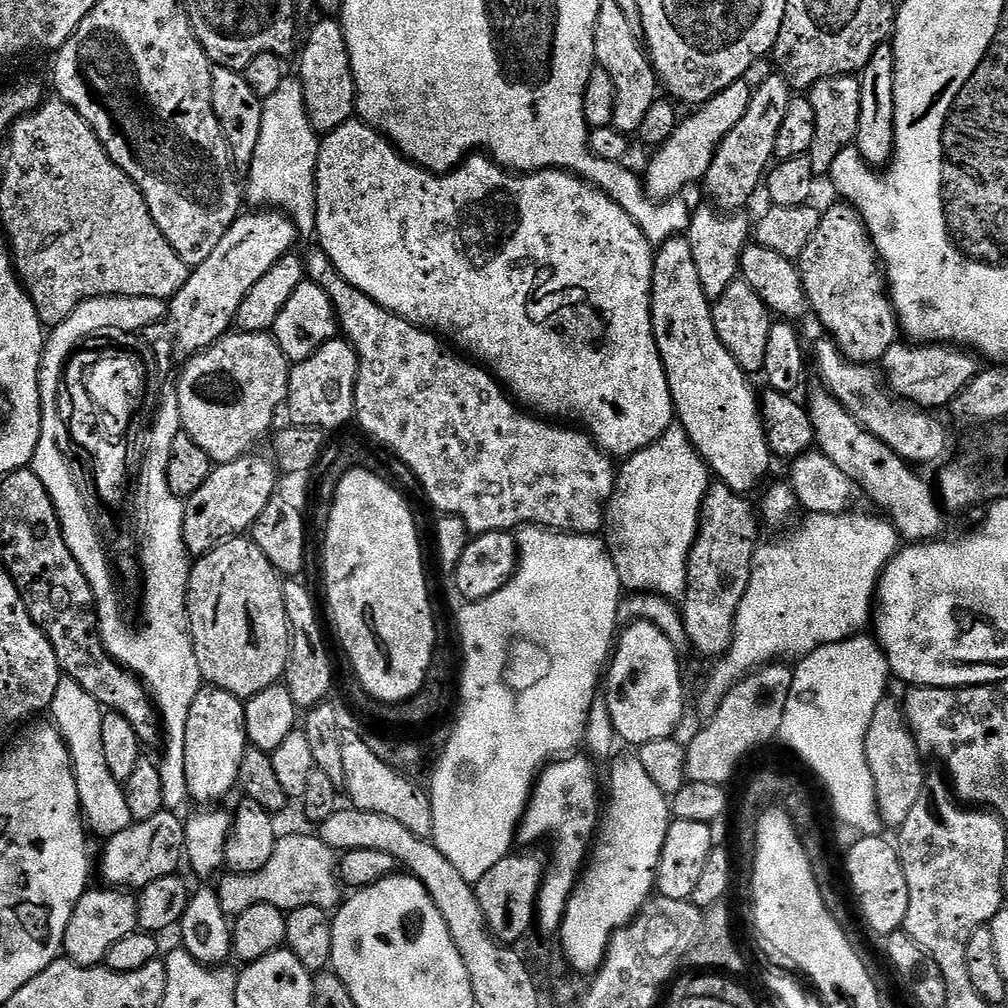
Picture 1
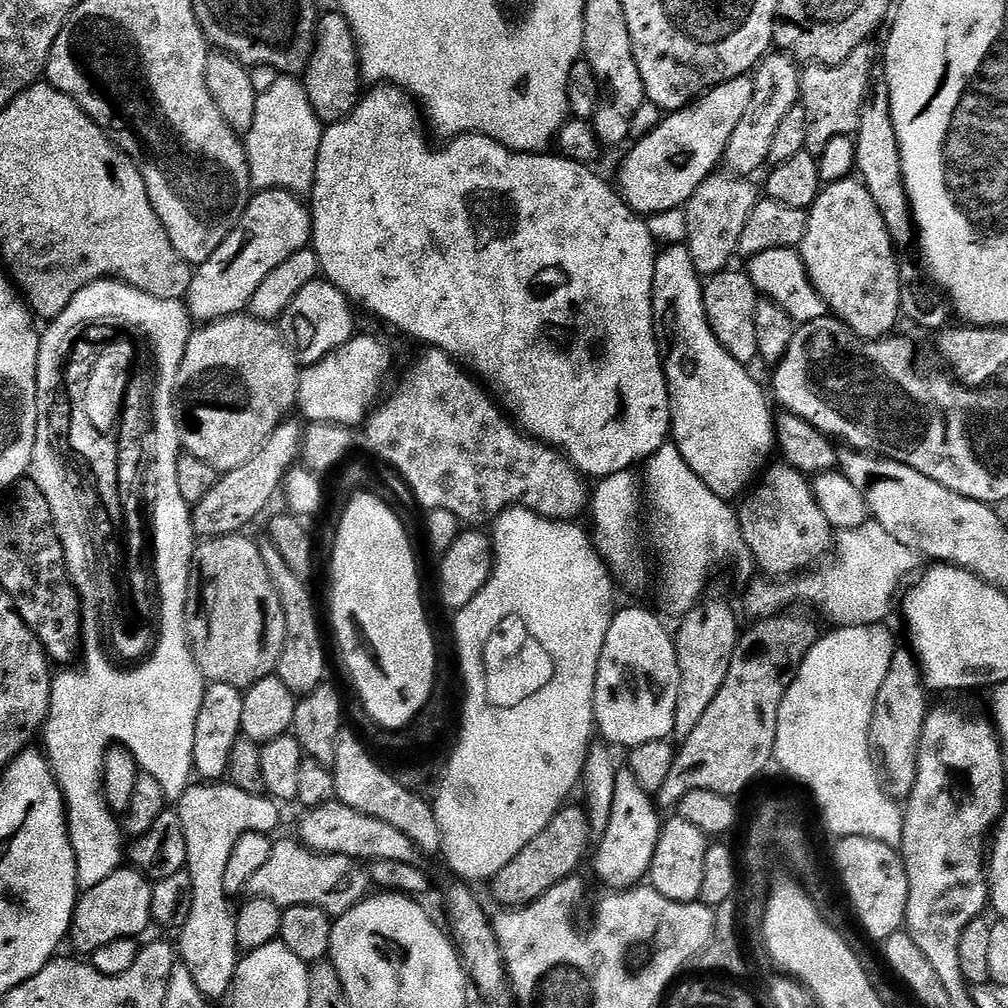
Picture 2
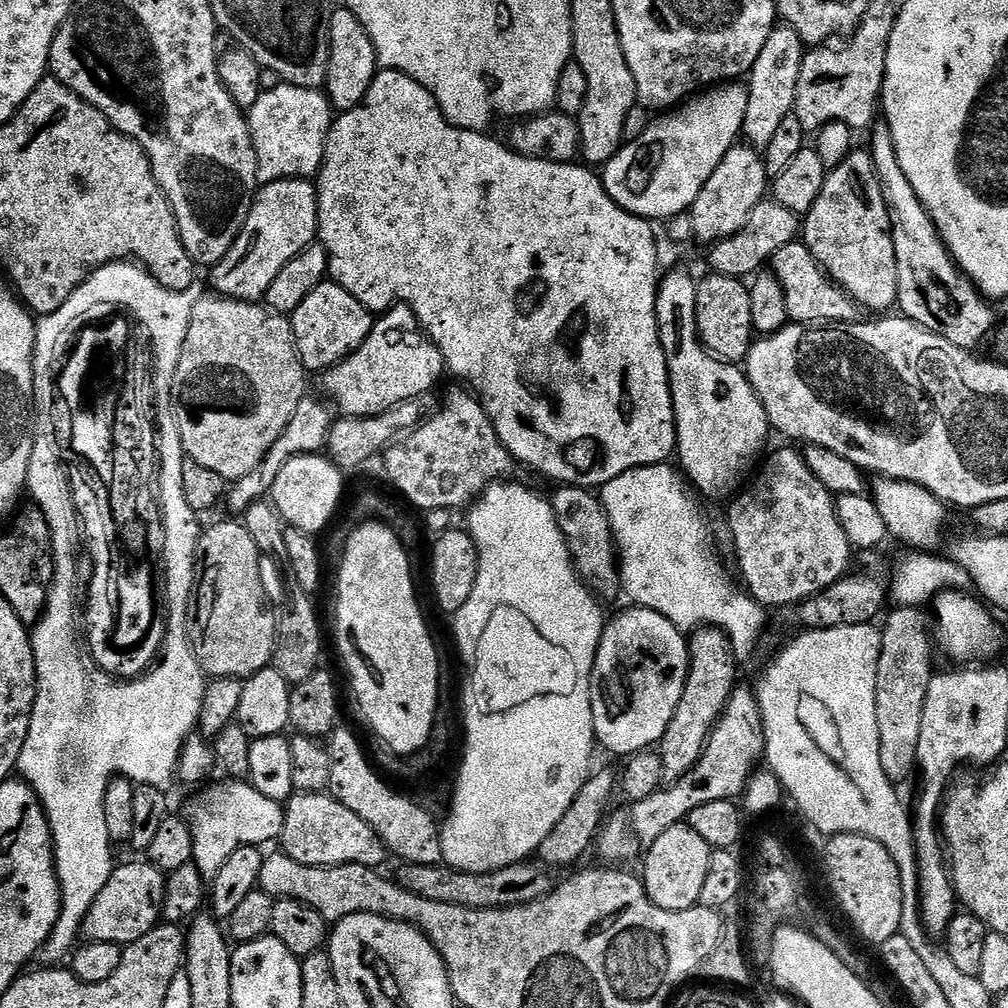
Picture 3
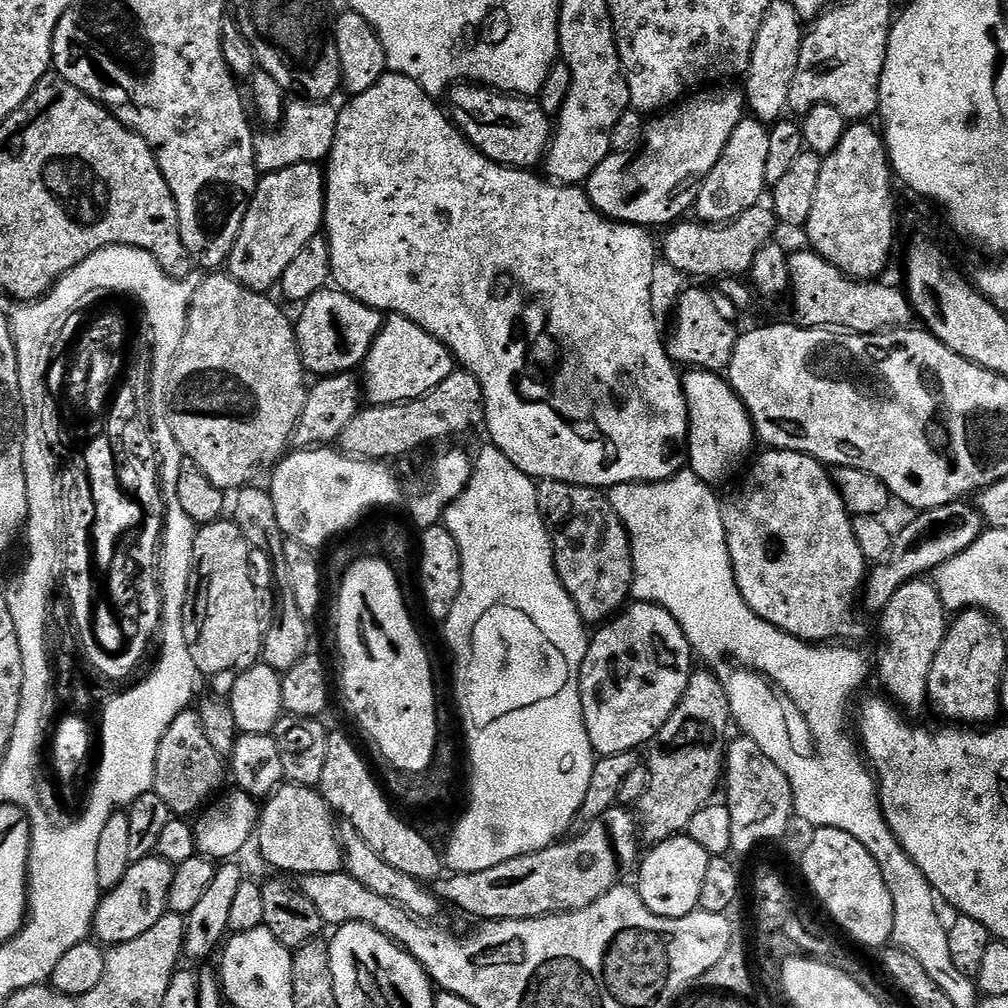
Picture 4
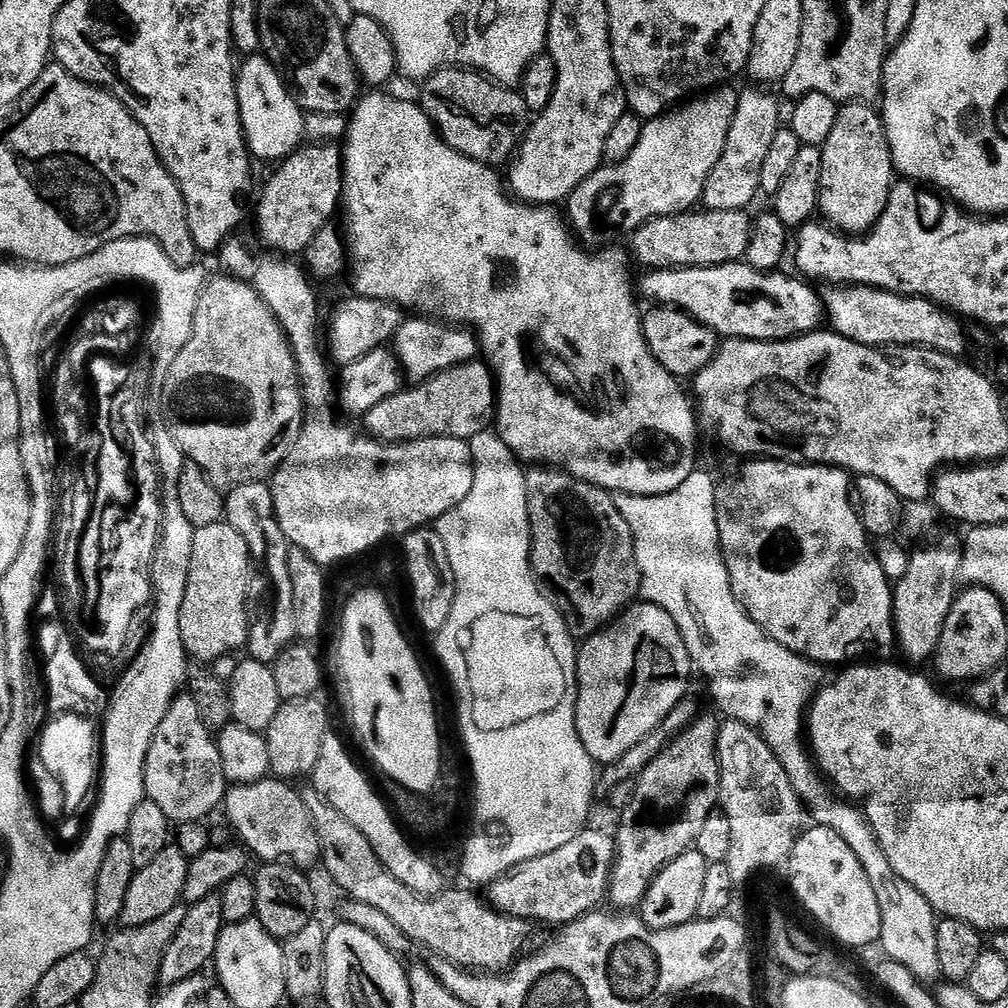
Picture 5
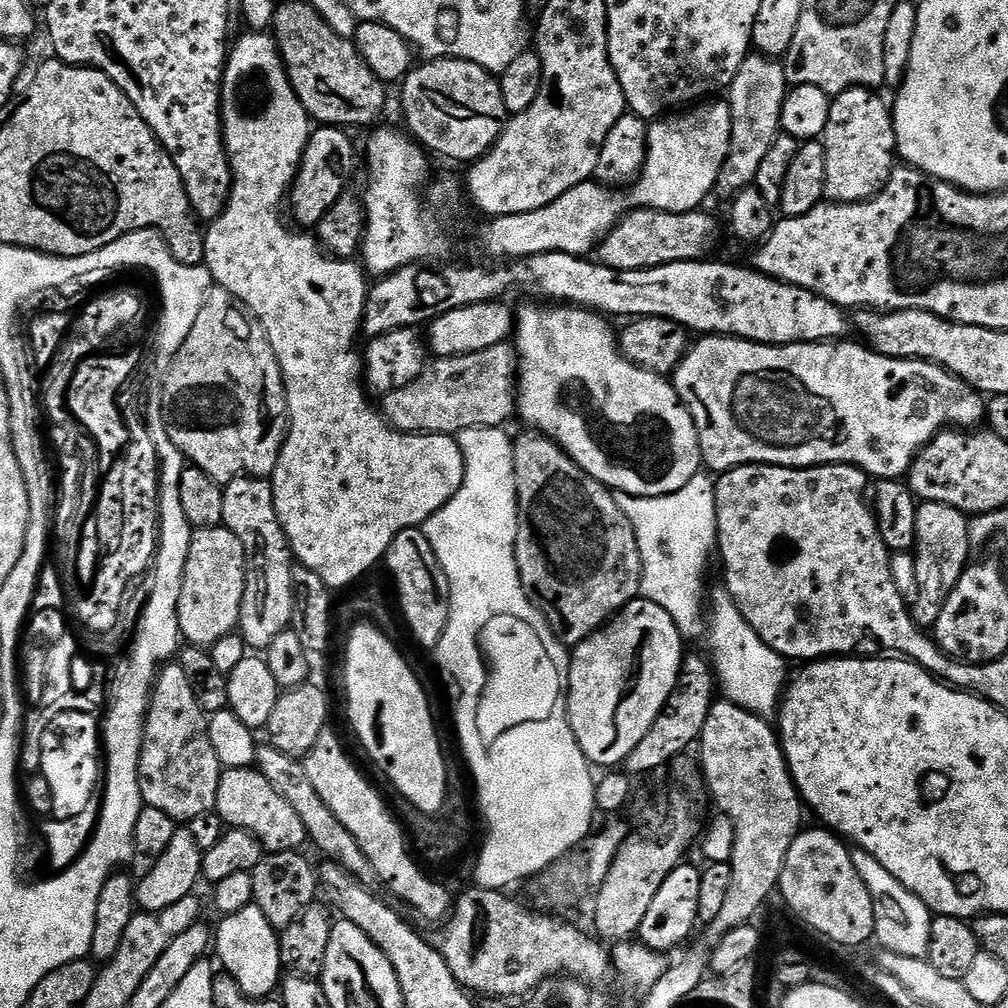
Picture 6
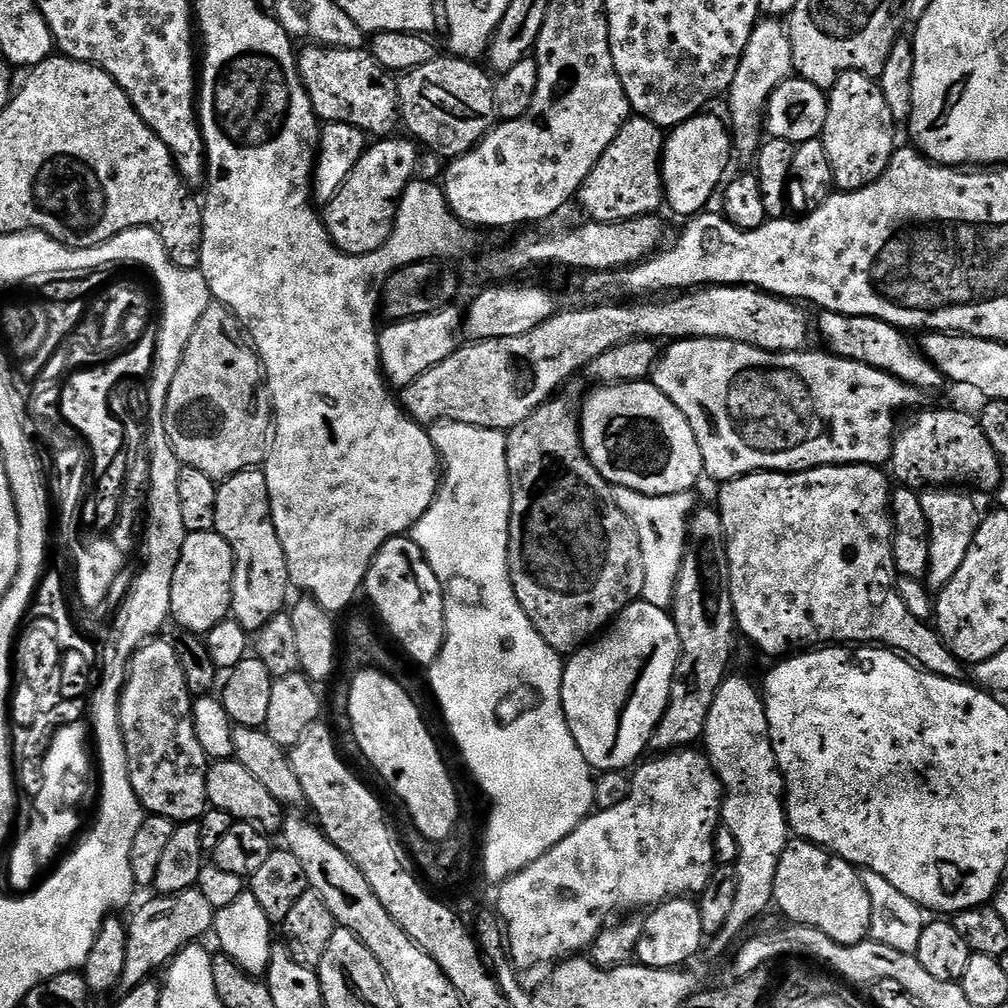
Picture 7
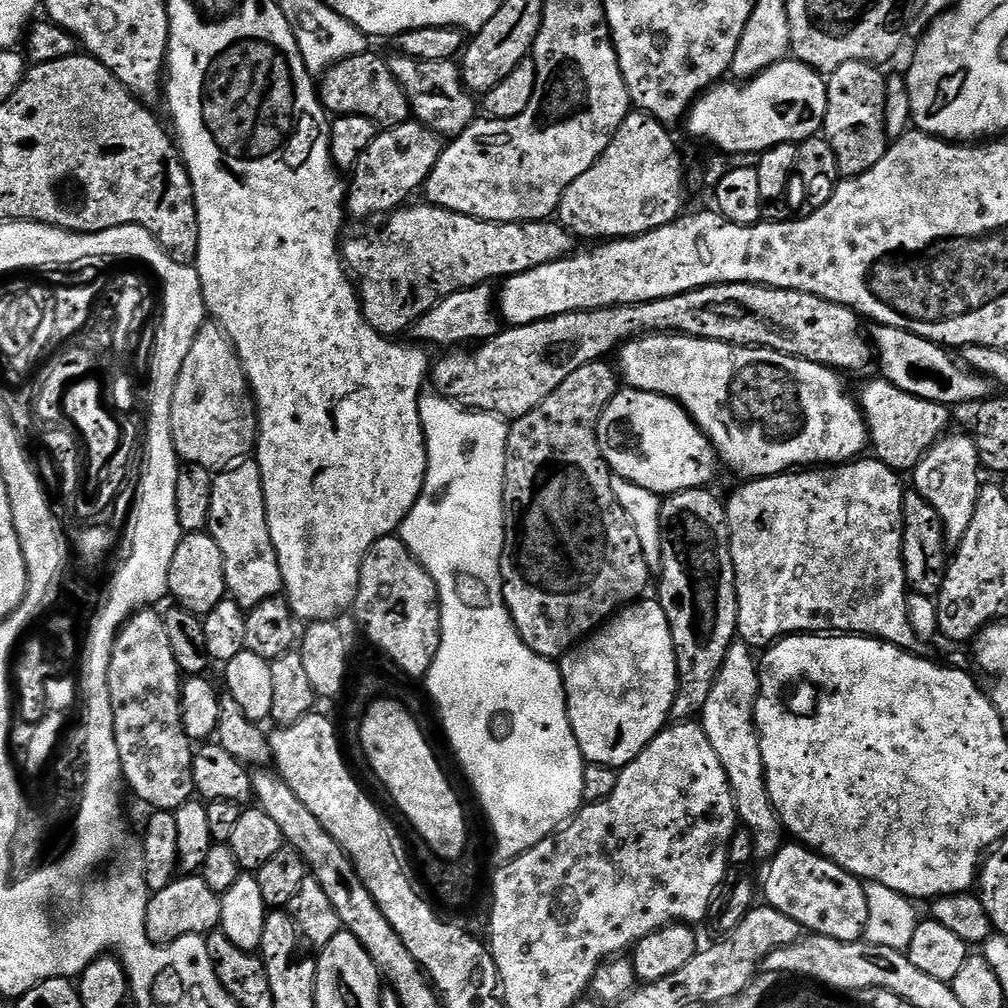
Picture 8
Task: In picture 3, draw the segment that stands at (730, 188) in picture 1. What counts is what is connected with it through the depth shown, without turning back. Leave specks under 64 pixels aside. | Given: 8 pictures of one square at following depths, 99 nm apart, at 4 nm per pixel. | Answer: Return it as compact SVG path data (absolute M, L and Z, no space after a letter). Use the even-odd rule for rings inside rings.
M777 26L772 29L770 38L766 38L766 46L762 46L762 54L758 54L758 62L754 62L747 77L748 101L746 102L746 118L742 136L751 147L762 150L770 146L778 125L793 115L796 106L796 87L798 74L804 61L806 46L798 38L793 28Z

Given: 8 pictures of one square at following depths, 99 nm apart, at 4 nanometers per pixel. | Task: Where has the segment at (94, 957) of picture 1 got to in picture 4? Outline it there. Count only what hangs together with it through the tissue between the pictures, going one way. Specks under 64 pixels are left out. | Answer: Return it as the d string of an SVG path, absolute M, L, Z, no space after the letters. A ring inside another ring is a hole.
M155 854L132 863L130 870L126 870L126 878L122 878L118 886L101 895L100 905L96 907L92 919L95 939L101 945L111 946L131 942L133 938L146 934L146 930L150 930L150 926L154 926L154 922L158 922L168 911L172 870L173 865L161 860Z

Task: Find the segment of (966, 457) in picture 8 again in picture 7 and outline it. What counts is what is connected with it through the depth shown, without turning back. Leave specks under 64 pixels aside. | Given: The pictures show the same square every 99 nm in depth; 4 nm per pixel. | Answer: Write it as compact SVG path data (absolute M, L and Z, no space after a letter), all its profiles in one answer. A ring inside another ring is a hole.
M955 487L928 488L920 492L922 511L926 514L926 522L930 526L930 566L926 577L929 589L944 588L954 574L958 574L958 566L966 558L966 550L970 550L970 542L980 525L982 512L976 509L976 504L967 496L967 491Z

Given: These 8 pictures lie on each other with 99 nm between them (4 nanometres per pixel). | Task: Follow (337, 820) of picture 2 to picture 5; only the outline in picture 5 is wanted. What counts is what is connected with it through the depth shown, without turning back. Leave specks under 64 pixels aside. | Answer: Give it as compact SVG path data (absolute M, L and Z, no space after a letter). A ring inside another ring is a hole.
M269 778L231 785L224 796L223 812L229 826L240 835L239 843L260 862L287 862L305 870L312 870L315 864L317 867L321 863L320 839L299 791L289 781Z

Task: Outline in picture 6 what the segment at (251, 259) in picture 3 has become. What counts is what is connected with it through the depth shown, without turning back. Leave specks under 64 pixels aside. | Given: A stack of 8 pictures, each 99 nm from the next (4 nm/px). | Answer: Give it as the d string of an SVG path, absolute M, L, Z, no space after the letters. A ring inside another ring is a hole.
M320 126L309 135L308 145L300 159L300 168L290 189L292 216L301 229L315 229L316 224L322 222L326 210L330 210L330 206L334 206L334 202L338 202L338 198L349 191L348 179L356 168L356 148L348 136L351 135L339 126Z

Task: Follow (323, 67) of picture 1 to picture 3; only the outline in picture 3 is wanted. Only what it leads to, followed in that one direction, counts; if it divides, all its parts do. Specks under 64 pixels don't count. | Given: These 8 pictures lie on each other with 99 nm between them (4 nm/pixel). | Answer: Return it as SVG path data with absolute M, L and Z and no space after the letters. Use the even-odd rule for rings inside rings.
M347 6L333 7L328 18L328 103L337 113L354 110L366 98L366 90L370 90L377 71L374 42L370 42L370 34L366 34L362 22Z

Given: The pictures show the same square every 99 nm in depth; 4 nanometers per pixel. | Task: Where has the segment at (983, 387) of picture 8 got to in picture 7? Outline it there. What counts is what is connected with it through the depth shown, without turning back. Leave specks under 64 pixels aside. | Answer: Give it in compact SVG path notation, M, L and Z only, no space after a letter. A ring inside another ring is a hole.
M821 311L820 324L818 320L818 336L825 340L827 351L833 356L841 356L843 360L862 362L871 368L888 372L907 384L913 384L921 393L928 394L935 388L946 384L943 373L924 356L915 343L907 340L901 329L892 324L882 322L873 316L847 316L837 312Z

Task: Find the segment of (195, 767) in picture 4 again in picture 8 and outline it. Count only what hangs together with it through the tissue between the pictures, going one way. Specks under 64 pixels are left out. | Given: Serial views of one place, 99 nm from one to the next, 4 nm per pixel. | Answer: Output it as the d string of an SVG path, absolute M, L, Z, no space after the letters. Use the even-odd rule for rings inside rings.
M141 610L133 612L123 624L120 625L120 633L116 636L114 650L110 658L110 706L114 706L114 742L118 742L118 758L123 783L141 800L149 804L149 809L157 812L176 812L188 800L193 799L196 787L194 786L194 770L192 769L192 757L194 755L194 742L186 734L184 729L184 680L178 662L174 662L174 653L170 650L170 637L166 634L164 617L156 610Z

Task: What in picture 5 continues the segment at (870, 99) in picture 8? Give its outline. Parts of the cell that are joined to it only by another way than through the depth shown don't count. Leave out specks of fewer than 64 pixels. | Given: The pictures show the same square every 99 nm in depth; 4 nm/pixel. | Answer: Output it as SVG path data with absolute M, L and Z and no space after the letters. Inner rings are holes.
M868 102L843 105L837 111L830 138L820 148L822 182L818 212L833 229L845 234L871 232L882 218L892 193L894 165L888 132L884 129L883 115L872 107Z

